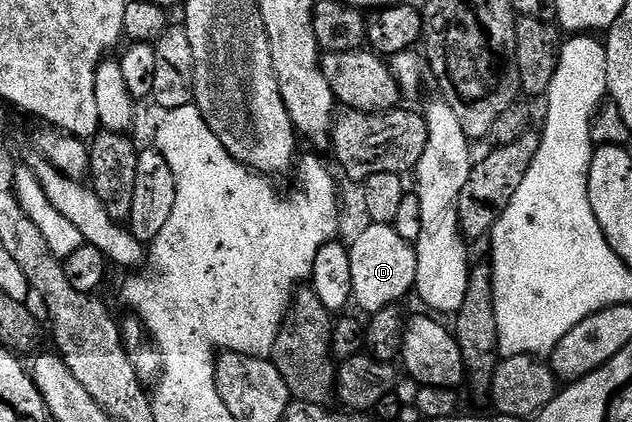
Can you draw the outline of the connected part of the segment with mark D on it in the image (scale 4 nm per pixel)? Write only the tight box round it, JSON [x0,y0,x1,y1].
[349,224,418,315]

